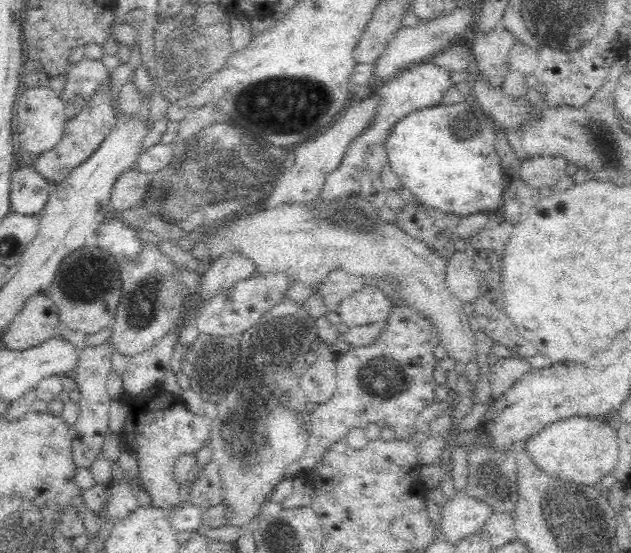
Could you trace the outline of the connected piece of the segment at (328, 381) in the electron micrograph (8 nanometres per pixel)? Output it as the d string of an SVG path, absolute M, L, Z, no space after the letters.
M327 344L314 353L316 361L300 376L300 387L308 401L322 405L331 401L337 389L336 357Z

